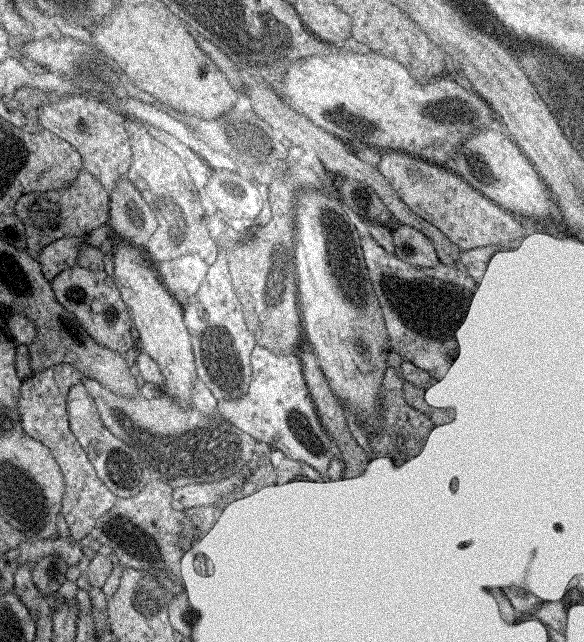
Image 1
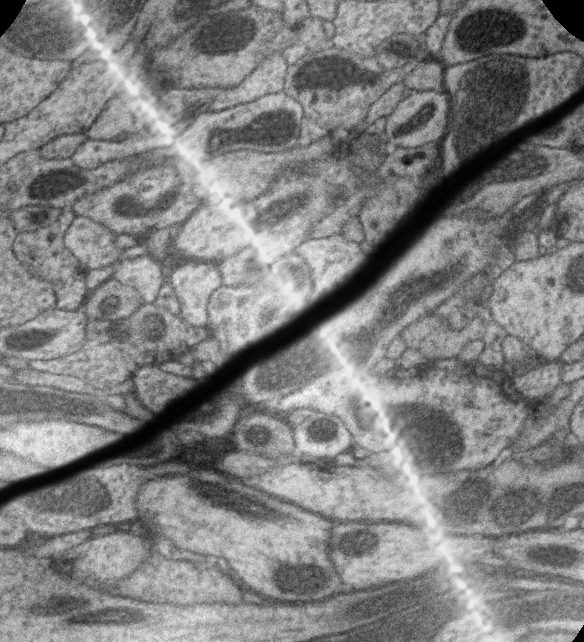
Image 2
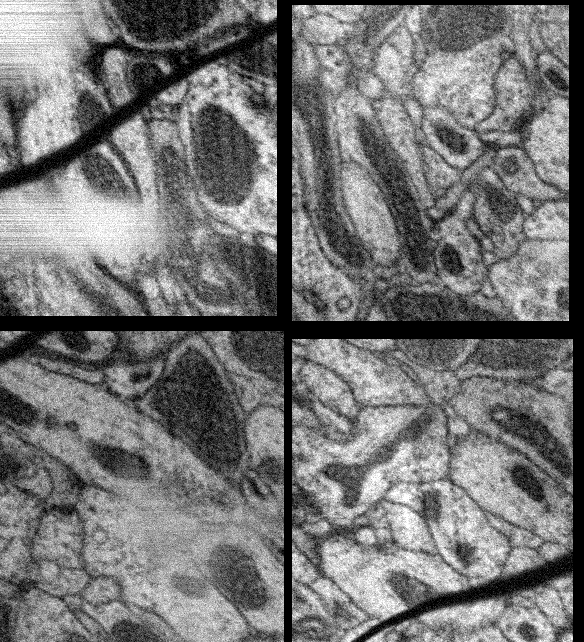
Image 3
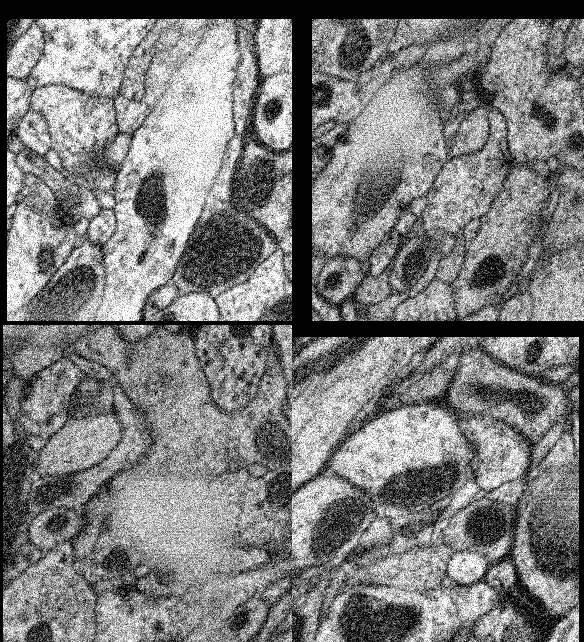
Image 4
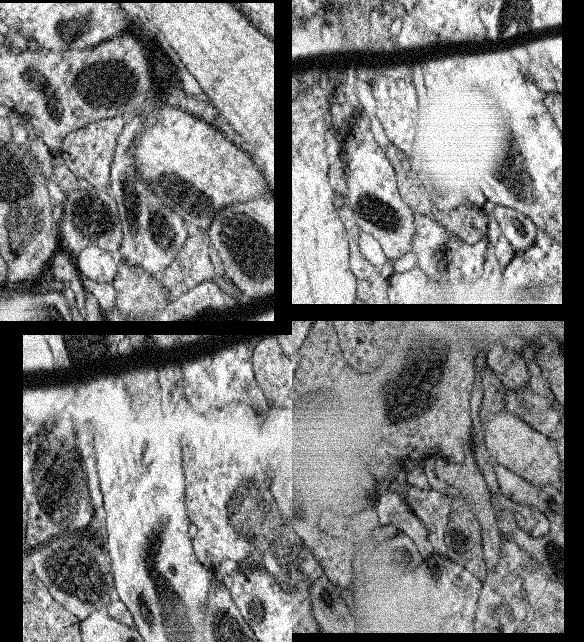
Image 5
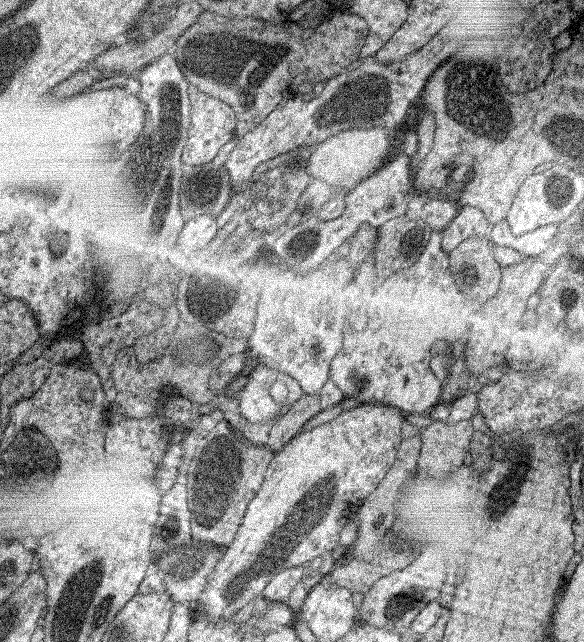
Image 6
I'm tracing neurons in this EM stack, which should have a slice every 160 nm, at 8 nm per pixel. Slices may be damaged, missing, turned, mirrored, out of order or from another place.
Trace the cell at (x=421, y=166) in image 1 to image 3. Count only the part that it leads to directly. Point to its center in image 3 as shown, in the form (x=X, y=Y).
(x=129, y=134)

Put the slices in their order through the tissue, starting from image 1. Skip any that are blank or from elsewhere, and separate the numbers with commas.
1, 2, 3, 4, 5, 6

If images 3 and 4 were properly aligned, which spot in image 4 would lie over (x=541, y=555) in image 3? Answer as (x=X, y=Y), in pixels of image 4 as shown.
(x=458, y=258)

